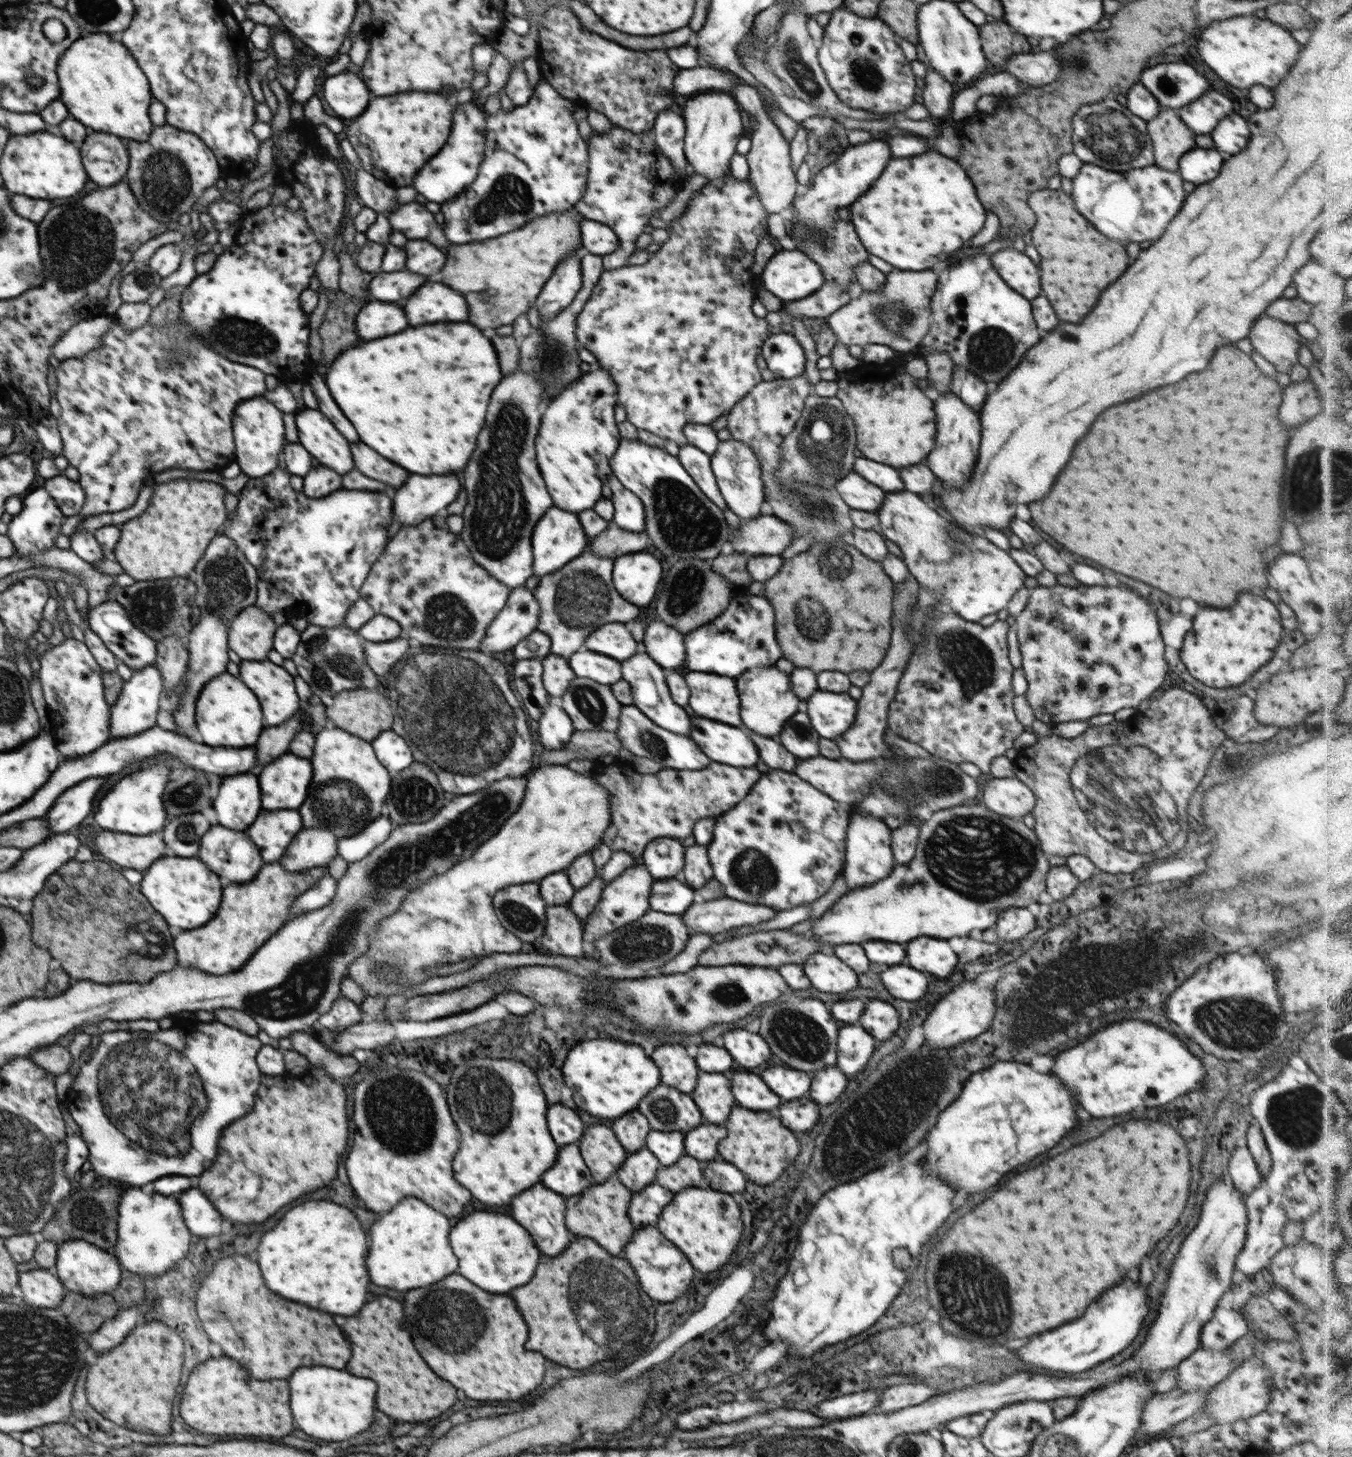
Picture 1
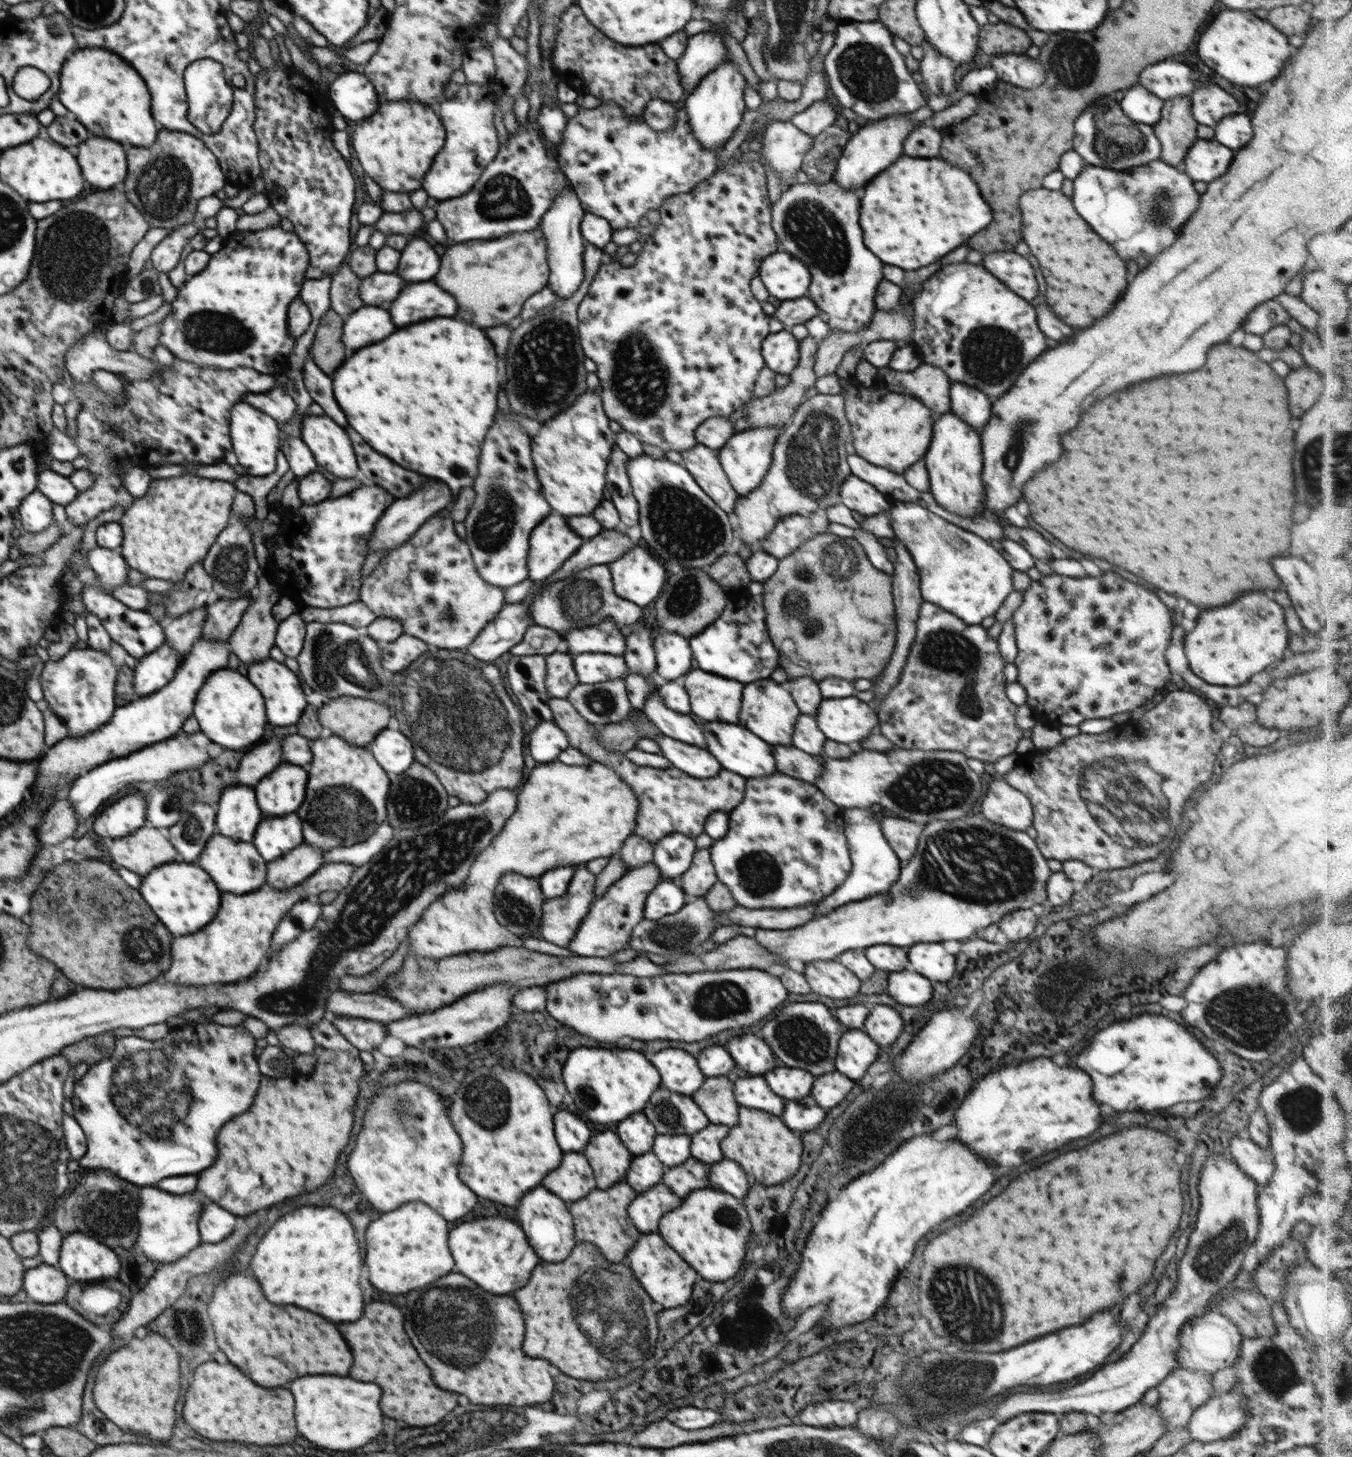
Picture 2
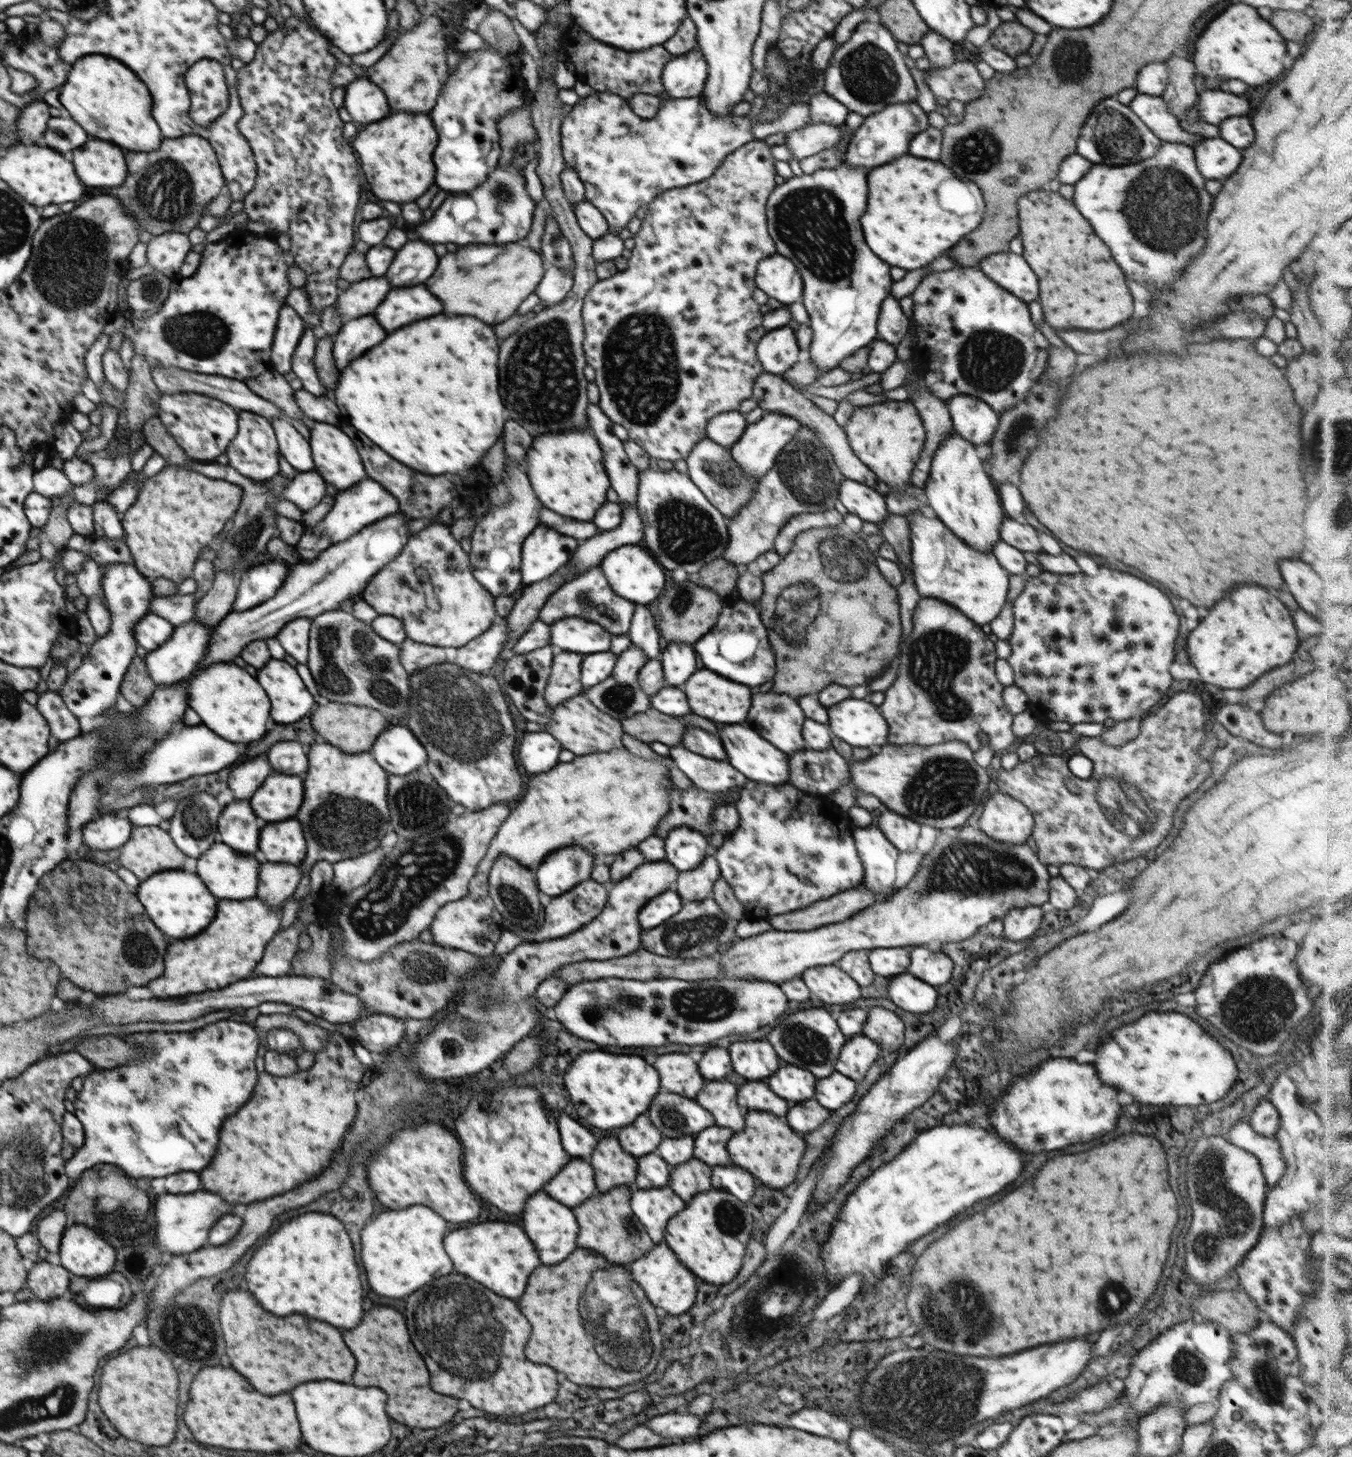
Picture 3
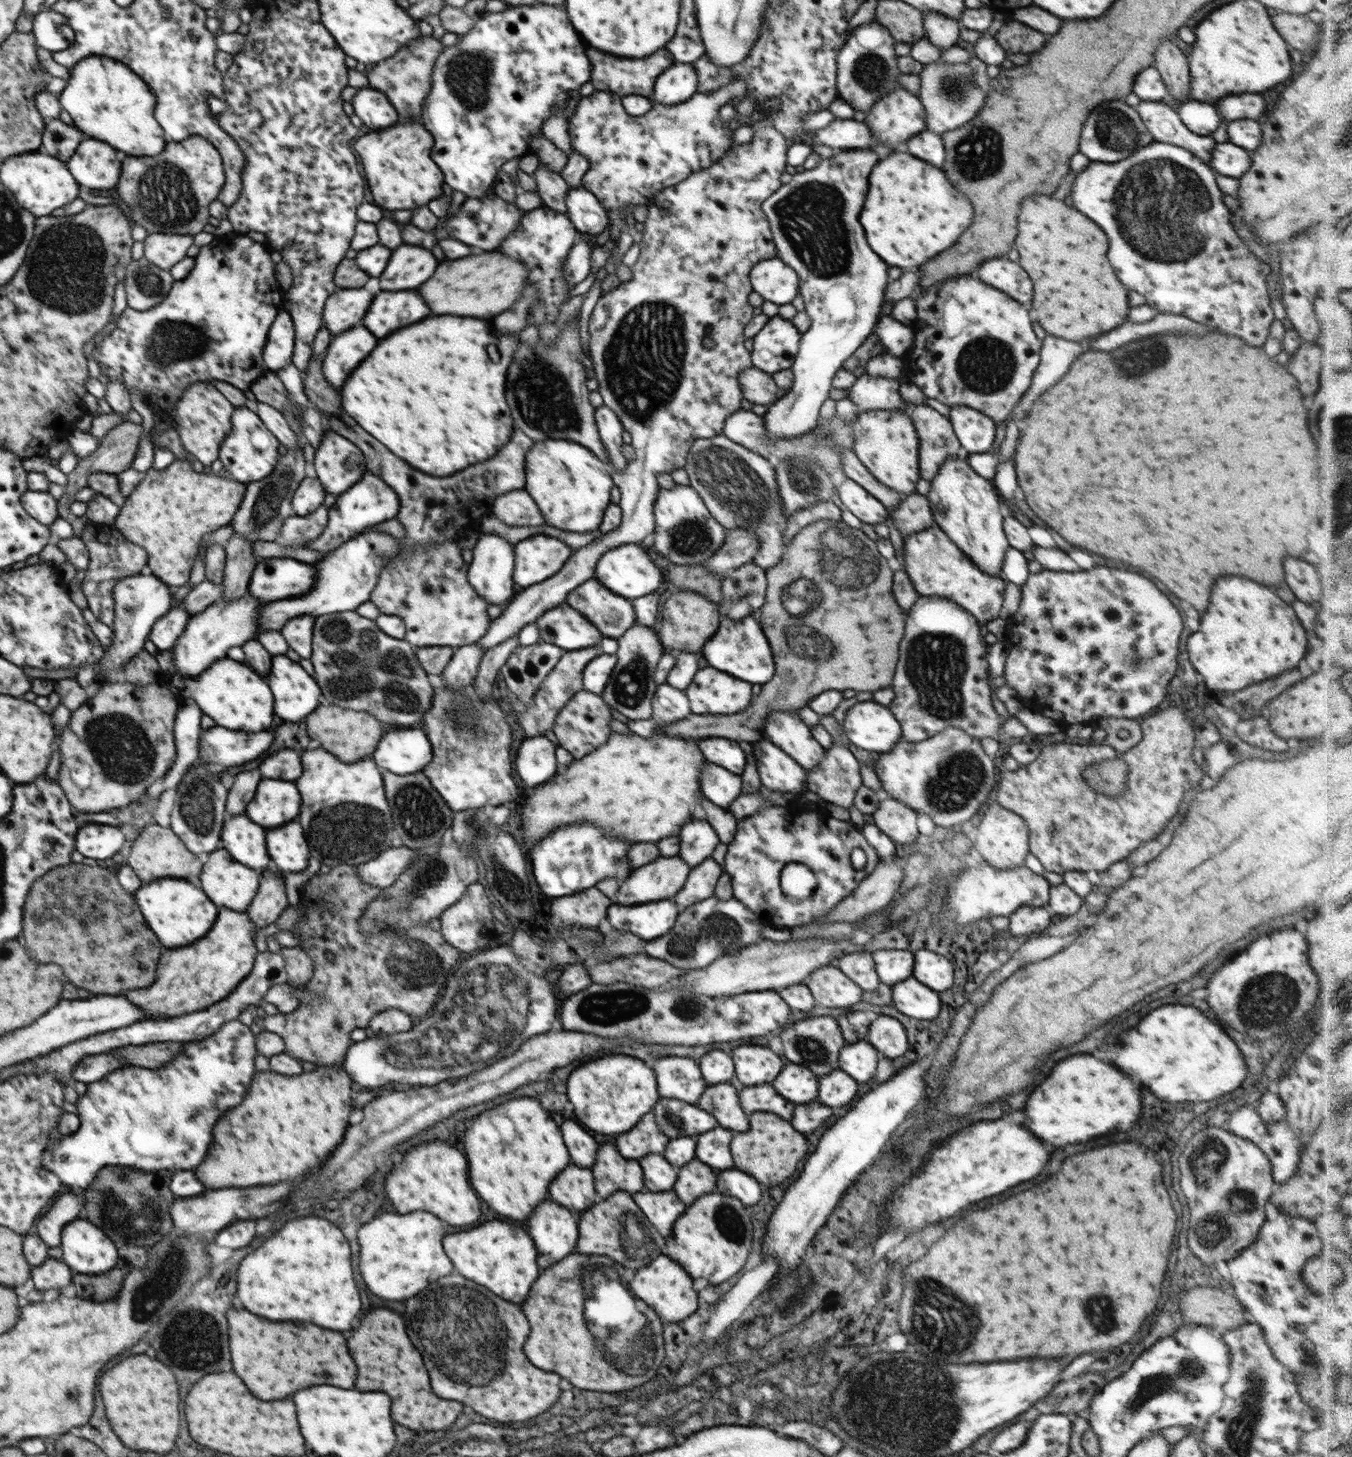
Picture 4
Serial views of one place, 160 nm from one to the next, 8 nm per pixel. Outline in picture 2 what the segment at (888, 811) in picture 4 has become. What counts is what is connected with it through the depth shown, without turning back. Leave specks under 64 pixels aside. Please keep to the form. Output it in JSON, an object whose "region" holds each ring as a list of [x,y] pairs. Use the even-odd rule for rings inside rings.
{"region":[[[885,814],[881,822],[881,831],[903,863],[909,861],[916,852],[918,841],[923,831],[922,825],[898,816]]]}

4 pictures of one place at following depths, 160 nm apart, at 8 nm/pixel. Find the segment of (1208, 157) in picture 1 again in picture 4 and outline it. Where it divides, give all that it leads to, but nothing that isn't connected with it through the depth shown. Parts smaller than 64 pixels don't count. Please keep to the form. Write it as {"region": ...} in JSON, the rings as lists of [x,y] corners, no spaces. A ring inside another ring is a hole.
{"region":[[[1230,141],[1218,144],[1212,151],[1210,168],[1218,174],[1240,178],[1250,168],[1251,152]]]}

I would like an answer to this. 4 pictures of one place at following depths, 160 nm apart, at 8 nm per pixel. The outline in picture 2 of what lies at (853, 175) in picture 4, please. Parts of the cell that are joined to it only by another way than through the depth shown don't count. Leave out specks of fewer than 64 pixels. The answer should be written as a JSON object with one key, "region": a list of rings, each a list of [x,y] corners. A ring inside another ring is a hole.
{"region":[[[827,182],[794,183],[788,190],[783,190],[780,198],[771,205],[772,230],[777,234],[780,249],[794,255],[809,267],[812,277],[807,296],[827,317],[829,334],[848,332],[864,328],[875,313],[875,294],[879,282],[883,279],[882,262],[864,246],[860,230],[860,198],[856,190],[848,192],[835,183]],[[746,429],[732,435],[718,451],[720,466],[724,469],[739,498],[744,497],[746,493],[752,493],[754,489],[761,485],[762,479],[770,469],[772,451],[774,451],[777,438],[781,432],[781,430]]]}

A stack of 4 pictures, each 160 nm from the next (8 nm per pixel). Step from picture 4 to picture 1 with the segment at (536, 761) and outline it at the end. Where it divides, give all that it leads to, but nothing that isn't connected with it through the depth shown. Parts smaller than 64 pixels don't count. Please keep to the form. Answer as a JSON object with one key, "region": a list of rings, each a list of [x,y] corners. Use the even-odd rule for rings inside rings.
{"region":[[[549,703],[544,707],[542,716],[537,720],[537,733],[543,748],[560,750],[575,731],[572,719],[562,710],[562,707]]]}

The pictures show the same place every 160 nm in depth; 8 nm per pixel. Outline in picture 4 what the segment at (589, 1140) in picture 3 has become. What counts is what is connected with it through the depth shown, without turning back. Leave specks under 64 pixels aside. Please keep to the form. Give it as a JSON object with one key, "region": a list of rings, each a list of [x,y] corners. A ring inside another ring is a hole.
{"region":[[[566,1120],[562,1126],[562,1136],[564,1136],[564,1142],[570,1150],[570,1156],[572,1156],[572,1162],[576,1166],[582,1166],[582,1168],[590,1168],[594,1164],[594,1150],[598,1148],[598,1144],[594,1144],[594,1138],[584,1132],[576,1122],[572,1120]]]}

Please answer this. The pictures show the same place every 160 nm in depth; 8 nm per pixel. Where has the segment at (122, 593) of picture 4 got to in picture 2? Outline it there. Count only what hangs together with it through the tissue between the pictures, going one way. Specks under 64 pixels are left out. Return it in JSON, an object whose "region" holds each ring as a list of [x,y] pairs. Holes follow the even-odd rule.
{"region":[[[101,546],[94,547],[87,552],[87,563],[98,575],[101,586],[116,588],[128,582],[128,565],[125,558]],[[71,648],[62,659],[49,660],[41,674],[41,686],[52,712],[60,718],[70,737],[85,734],[106,724],[117,709],[114,703],[119,667],[106,651]]]}

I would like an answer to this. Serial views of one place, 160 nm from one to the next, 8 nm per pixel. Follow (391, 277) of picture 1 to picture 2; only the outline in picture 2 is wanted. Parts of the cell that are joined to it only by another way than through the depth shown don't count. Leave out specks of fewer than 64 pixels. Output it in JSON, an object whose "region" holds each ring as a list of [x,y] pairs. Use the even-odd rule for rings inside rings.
{"region":[[[376,272],[364,277],[358,287],[360,300],[366,306],[380,306],[382,302],[392,302],[404,286],[404,280],[396,274]]]}

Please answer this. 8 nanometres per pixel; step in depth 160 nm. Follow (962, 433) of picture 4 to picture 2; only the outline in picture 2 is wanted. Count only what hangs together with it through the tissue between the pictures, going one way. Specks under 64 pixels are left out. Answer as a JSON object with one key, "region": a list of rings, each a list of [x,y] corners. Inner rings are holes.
{"region":[[[952,382],[950,387],[951,412],[958,415],[966,425],[978,433],[982,432],[992,412],[993,399],[982,391]]]}

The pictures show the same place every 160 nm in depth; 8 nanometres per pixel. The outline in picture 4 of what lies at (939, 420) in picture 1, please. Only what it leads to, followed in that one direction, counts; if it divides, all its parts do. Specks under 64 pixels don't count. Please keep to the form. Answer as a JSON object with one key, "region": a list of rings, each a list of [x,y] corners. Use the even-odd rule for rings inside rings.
{"region":[[[965,453],[956,459],[946,459],[940,467],[938,474],[930,481],[930,491],[926,498],[929,500],[932,516],[935,525],[946,533],[952,542],[966,555],[972,559],[973,563],[986,574],[999,576],[1009,545],[1006,533],[1003,530],[1003,517],[1005,511],[998,500],[998,492],[993,483],[982,475],[974,472],[972,467],[963,457]]]}

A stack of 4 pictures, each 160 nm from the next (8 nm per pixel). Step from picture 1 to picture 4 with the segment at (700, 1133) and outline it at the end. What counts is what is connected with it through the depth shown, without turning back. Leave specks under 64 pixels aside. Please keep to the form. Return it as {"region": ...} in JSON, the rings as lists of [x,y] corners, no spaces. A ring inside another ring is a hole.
{"region":[[[714,1128],[710,1132],[705,1132],[698,1138],[698,1148],[696,1156],[700,1162],[718,1168],[718,1170],[728,1170],[732,1168],[732,1156],[730,1156],[730,1138],[734,1134],[724,1128]]]}

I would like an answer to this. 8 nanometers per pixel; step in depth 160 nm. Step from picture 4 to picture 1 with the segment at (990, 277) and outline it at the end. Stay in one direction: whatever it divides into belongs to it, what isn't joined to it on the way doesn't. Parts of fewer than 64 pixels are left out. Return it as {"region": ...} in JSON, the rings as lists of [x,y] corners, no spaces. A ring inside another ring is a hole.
{"region":[[[1004,248],[992,254],[990,260],[1002,280],[1026,300],[1034,300],[1042,292],[1038,268],[1026,254]]]}

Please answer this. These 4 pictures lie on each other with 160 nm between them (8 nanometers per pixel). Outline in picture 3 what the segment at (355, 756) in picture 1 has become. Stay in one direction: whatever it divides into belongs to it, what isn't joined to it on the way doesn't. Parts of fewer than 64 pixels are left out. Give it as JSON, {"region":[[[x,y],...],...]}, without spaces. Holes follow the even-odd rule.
{"region":[[[314,744],[308,750],[308,762],[310,762],[310,768],[304,778],[304,804],[296,814],[296,818],[302,824],[304,838],[307,840],[307,855],[301,864],[304,875],[302,875],[302,880],[289,901],[300,901],[310,894],[310,872],[315,869],[315,863],[325,861],[327,865],[330,865],[372,852],[374,848],[378,848],[380,838],[388,830],[392,830],[388,804],[386,804],[389,773],[376,764],[372,752],[348,754],[332,744]]]}

